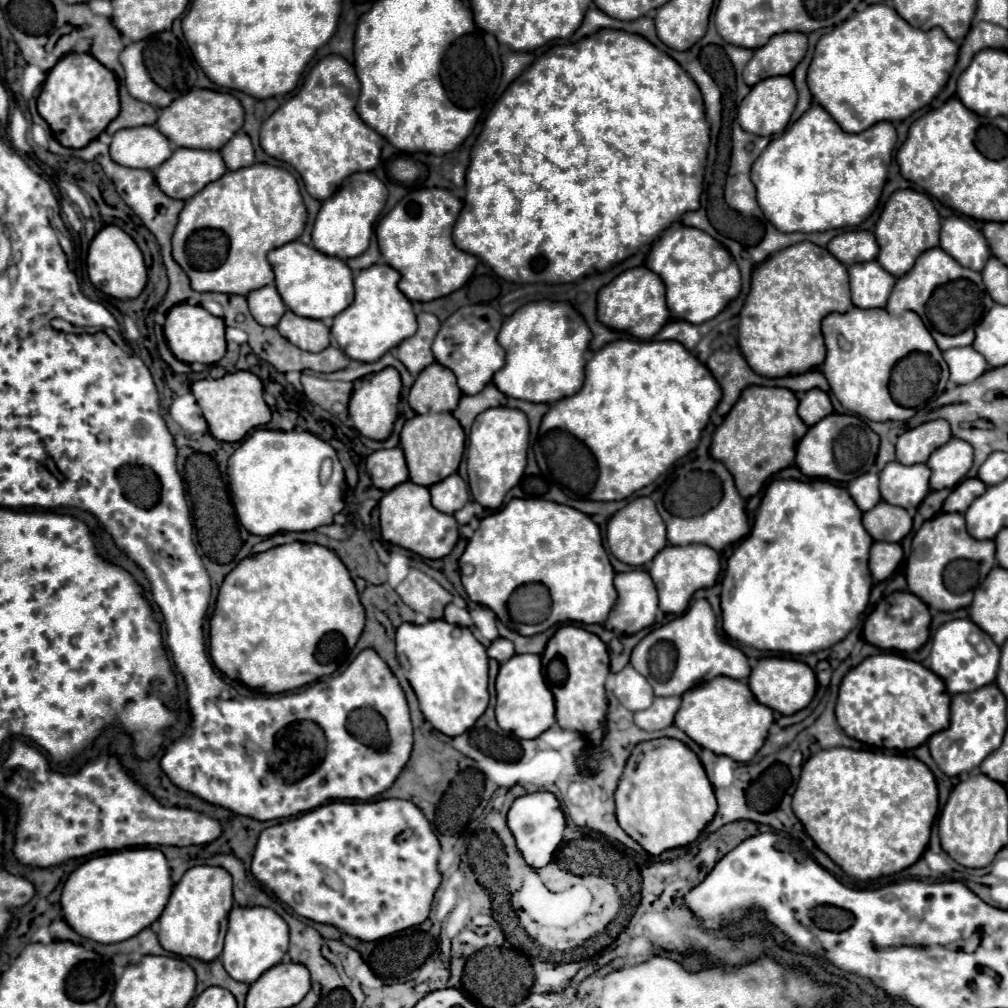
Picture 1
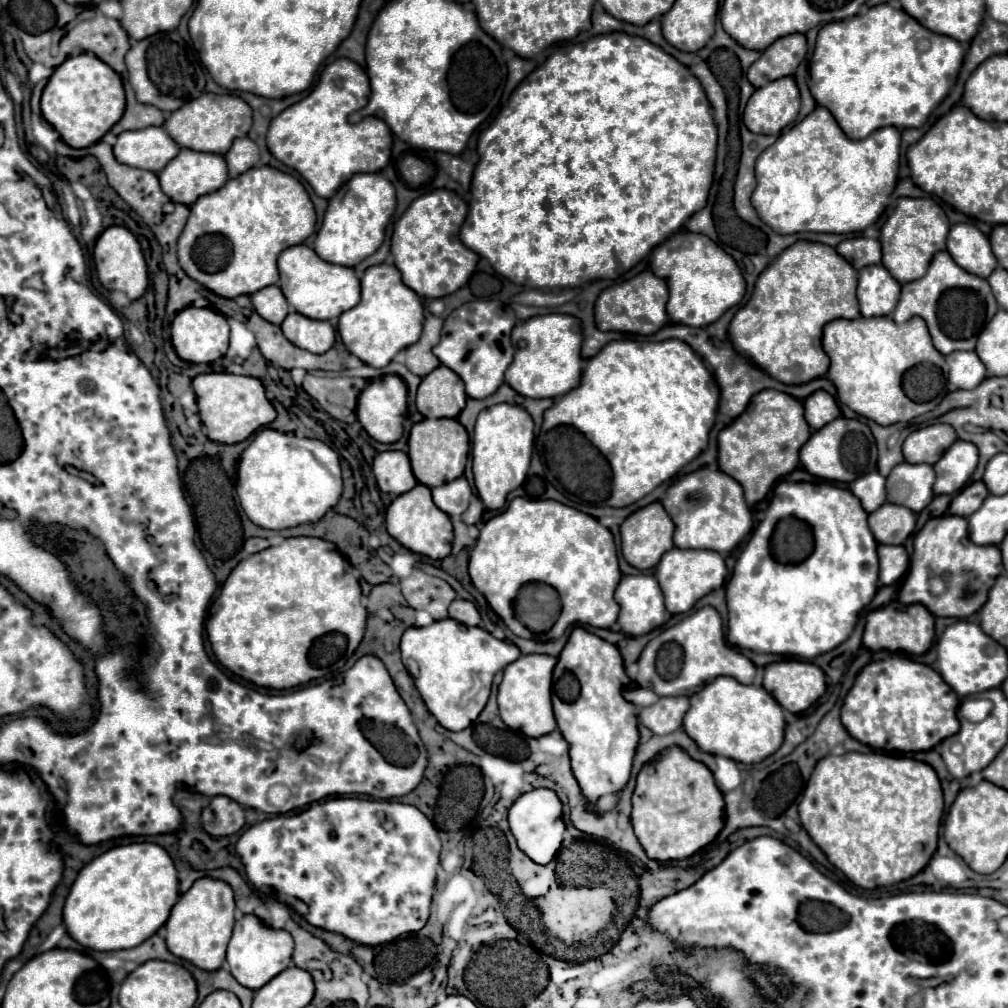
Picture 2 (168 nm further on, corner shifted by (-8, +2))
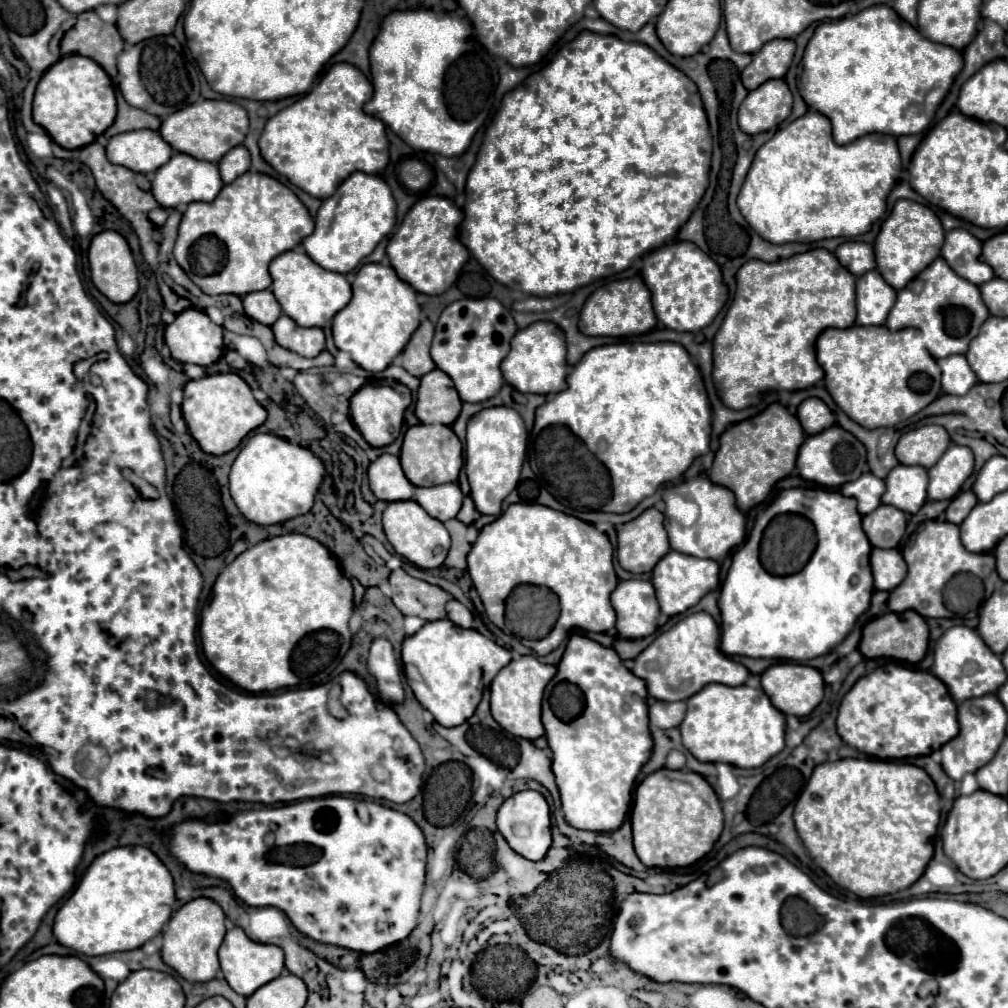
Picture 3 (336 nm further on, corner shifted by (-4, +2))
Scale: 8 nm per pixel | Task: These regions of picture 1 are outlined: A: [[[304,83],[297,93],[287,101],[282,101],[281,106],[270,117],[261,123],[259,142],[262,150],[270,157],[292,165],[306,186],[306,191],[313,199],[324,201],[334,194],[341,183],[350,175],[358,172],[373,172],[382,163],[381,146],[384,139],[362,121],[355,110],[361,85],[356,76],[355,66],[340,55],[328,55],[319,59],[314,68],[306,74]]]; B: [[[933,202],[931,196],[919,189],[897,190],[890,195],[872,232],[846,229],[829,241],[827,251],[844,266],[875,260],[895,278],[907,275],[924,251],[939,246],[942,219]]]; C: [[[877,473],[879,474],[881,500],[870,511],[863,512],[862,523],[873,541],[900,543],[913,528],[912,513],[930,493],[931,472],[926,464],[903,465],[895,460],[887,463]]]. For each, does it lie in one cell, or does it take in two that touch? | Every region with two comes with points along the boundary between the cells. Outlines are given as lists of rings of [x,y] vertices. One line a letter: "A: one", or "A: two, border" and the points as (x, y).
A: one
B: two, border (872, 231), (877, 248), (875, 260)
C: two, border (881, 500), (883, 499), (886, 502), (901, 506), (911, 513)

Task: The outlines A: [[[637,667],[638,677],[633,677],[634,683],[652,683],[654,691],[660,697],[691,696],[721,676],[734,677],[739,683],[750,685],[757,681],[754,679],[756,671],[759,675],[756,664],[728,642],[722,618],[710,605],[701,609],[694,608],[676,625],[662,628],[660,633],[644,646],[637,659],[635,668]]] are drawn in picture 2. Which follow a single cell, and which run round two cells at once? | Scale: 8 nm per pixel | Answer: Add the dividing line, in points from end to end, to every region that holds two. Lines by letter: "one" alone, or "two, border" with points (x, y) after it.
A: one

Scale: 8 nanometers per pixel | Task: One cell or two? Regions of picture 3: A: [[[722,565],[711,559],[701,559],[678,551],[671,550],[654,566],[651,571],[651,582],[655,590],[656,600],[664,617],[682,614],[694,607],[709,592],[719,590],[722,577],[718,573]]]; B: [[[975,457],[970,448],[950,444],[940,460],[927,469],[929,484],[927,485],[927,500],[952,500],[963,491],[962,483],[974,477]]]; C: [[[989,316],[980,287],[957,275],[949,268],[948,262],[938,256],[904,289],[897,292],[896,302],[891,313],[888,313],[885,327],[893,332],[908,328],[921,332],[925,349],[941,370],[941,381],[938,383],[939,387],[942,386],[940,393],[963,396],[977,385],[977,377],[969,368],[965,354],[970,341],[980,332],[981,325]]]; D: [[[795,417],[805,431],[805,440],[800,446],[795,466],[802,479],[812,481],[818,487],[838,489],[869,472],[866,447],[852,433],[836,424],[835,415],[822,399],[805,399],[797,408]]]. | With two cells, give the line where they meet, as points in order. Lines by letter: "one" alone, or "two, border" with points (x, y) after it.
A: one
B: one
C: two, border (964, 354), (955, 353), (936, 360)
D: two, border (835, 424), (814, 435), (805, 436)

